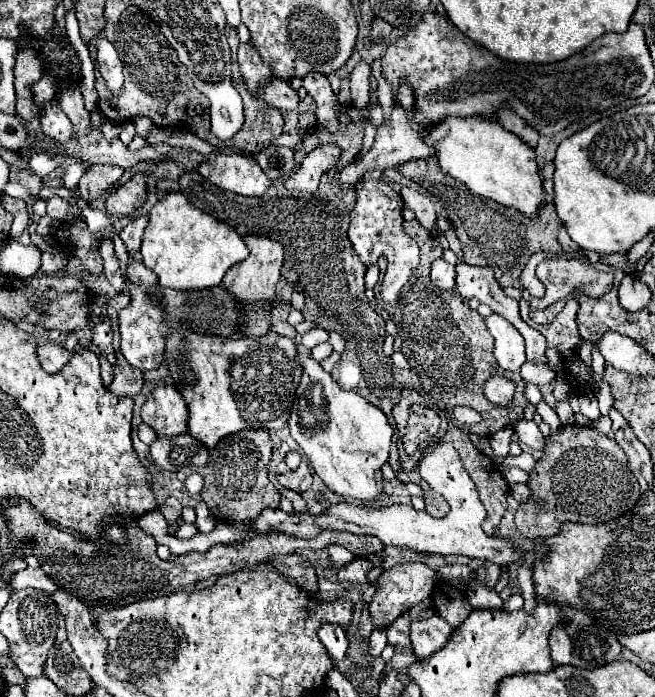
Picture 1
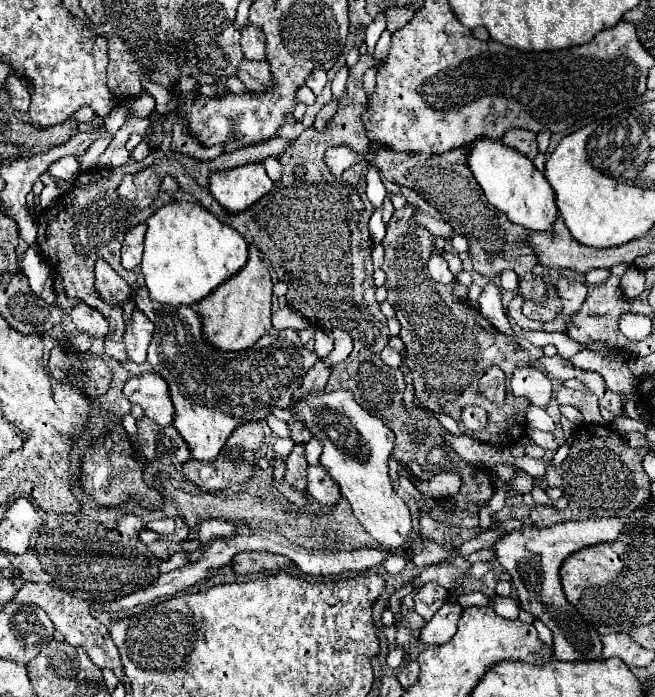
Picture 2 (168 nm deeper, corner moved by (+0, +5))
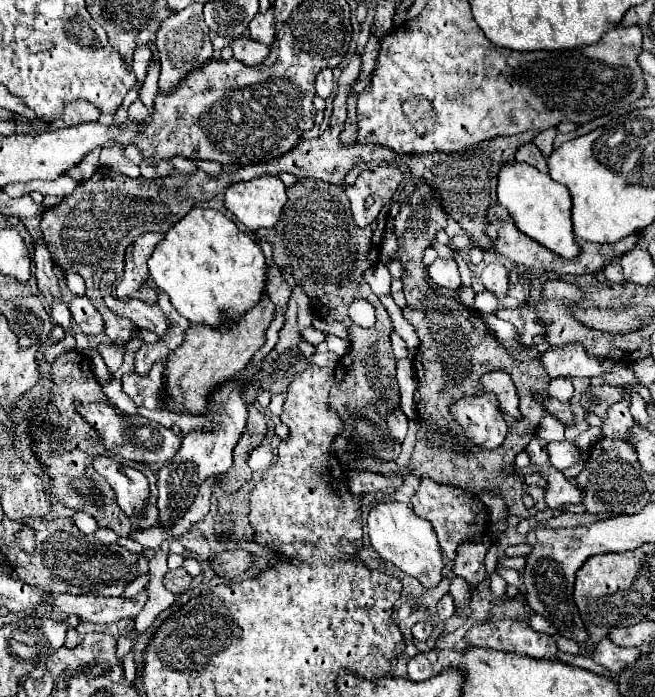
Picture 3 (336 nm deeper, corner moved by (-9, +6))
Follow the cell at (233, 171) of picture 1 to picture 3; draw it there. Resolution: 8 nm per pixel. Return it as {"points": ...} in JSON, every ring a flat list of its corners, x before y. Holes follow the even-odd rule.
{"points":[[276,175,240,181,226,189,224,207,248,229,274,227,286,203,286,187]]}

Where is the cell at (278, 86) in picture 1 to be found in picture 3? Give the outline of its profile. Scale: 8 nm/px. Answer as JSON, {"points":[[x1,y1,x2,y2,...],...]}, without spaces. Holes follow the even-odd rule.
{"points":[[242,37,236,39,232,43,232,51,234,51,234,59,240,63,246,63,248,67,258,67,264,63,264,59,270,55,270,49,262,43,252,41,250,37]]}

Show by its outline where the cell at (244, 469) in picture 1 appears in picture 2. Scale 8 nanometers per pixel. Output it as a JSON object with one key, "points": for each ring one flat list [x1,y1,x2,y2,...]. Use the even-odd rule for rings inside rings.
{"points":[[249,422,249,424,243,424,239,426,231,438,227,440,225,448,221,450,221,456,217,456,217,460,213,464,209,462,199,462,199,460,189,460,185,462,183,466,183,476,187,476,195,486,199,486,201,490,205,492,221,492,223,488,231,486,231,484,239,484,239,482,247,482,257,466,255,462,255,452,259,450,263,442,263,428,261,428,261,422]]}

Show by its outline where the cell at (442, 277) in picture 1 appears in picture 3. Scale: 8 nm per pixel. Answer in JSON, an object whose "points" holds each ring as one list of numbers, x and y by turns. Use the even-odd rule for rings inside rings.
{"points":[[436,259,430,267,428,267,428,275,430,279,440,285,440,287,448,287,448,289,456,289,462,285,460,275,458,275,458,265,454,259]]}

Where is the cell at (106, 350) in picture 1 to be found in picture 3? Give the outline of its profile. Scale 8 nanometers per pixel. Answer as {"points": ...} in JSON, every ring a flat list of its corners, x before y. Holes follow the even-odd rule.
{"points":[[74,297,68,307,70,307,74,321,86,335,98,335,104,331,102,315,96,311,96,307,92,305,88,297]]}

